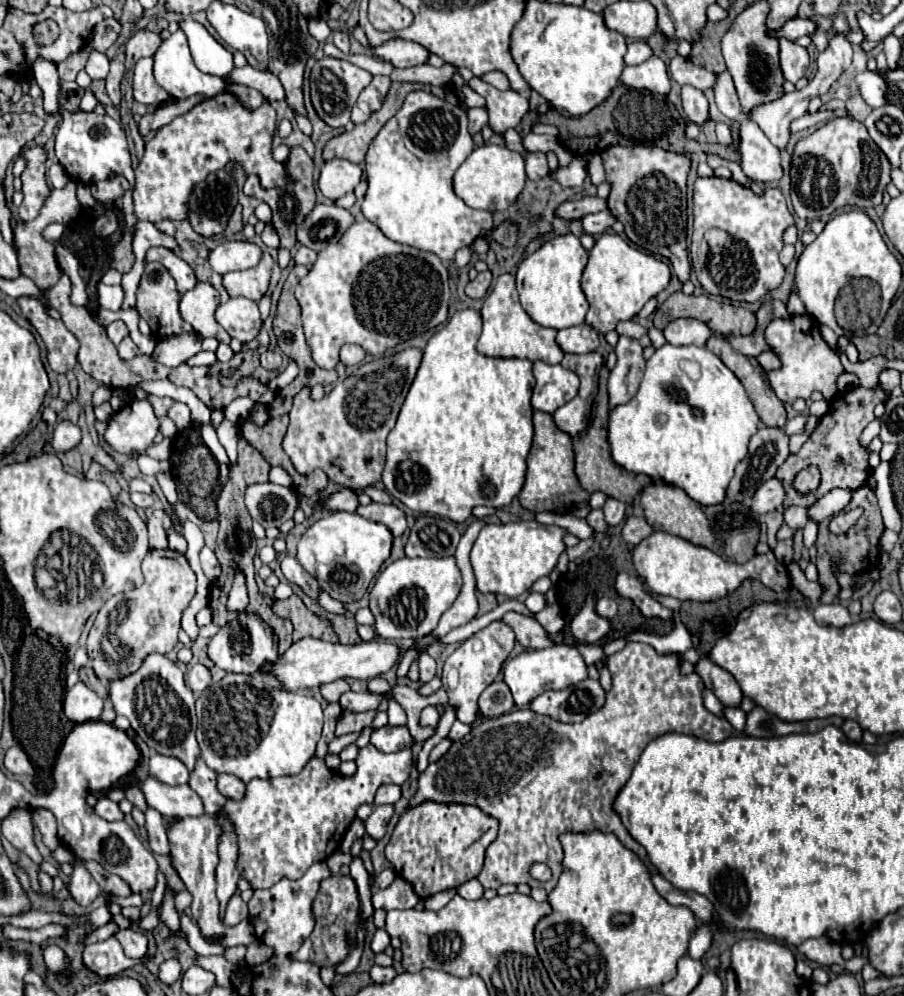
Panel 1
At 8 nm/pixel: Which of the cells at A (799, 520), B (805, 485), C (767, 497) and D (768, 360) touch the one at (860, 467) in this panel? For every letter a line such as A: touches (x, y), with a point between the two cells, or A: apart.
A: touches (796, 505)
B: touches (801, 491)
C: touches (784, 488)
D: apart

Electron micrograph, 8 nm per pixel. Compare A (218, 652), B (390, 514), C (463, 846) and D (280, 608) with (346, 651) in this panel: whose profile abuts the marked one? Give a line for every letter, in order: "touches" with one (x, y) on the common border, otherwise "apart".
A: touches (267, 666)
B: apart
C: apart
D: touches (316, 638)

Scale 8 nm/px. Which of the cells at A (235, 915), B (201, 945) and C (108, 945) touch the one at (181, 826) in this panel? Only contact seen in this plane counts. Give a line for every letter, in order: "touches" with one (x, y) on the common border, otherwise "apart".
A: touches (233, 925)
B: touches (199, 929)
C: apart

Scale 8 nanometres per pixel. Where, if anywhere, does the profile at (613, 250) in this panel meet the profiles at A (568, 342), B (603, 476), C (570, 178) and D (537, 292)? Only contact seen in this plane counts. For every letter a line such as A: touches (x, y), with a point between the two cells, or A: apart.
A: touches (592, 327)
B: apart
C: apart
D: touches (582, 289)

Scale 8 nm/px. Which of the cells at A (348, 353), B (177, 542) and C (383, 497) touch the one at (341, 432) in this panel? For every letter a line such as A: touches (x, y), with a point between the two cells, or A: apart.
A: touches (359, 364)
B: apart
C: touches (363, 488)

